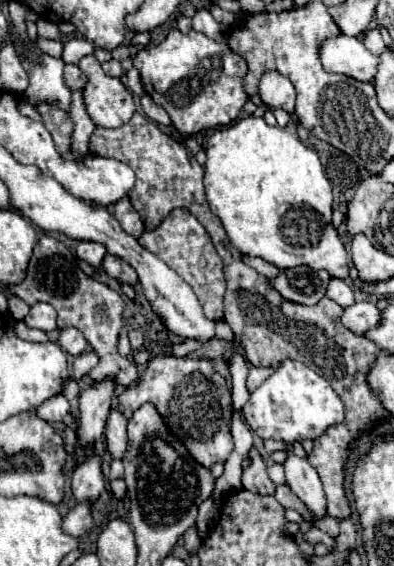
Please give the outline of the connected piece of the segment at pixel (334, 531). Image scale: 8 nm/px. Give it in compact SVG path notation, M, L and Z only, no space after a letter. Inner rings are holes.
M325 517L325 519L317 521L315 525L317 525L321 531L325 531L327 535L331 535L331 537L337 537L337 535L339 535L339 521L333 519L333 517Z

